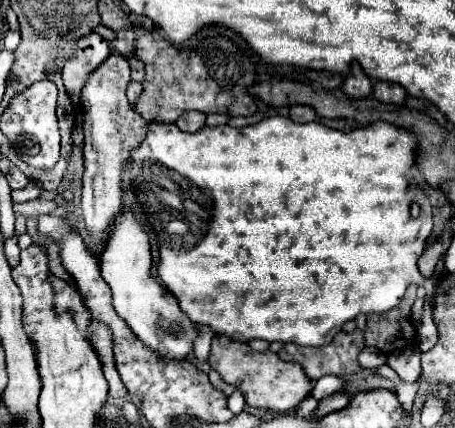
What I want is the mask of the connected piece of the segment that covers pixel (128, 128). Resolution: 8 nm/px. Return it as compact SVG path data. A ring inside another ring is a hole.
M113 53L109 55L97 69L93 69L81 89L81 107L83 107L83 159L85 159L85 173L83 173L83 197L81 197L81 215L85 221L85 227L89 229L93 241L95 241L95 249L101 249L101 241L105 241L105 225L109 225L109 221L113 221L113 217L117 217L117 213L121 211L121 183L123 183L123 171L125 165L129 163L129 157L133 153L133 149L137 149L143 139L147 137L147 121L137 115L125 95L129 83L129 63L125 57Z

